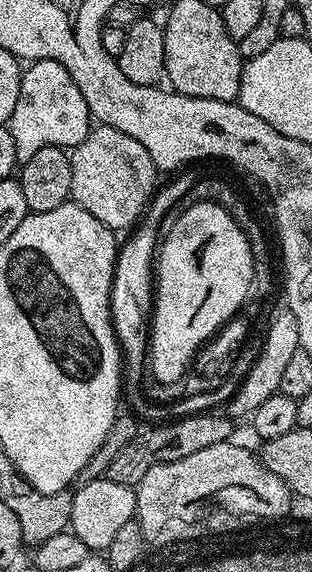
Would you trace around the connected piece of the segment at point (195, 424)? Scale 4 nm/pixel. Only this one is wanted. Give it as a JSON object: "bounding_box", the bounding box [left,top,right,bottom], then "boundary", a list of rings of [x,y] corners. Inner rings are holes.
{"bounding_box":[107,412,234,486],"boundary":[[[202,412],[199,416],[183,416],[172,422],[166,422],[156,426],[149,426],[149,429],[138,431],[137,436],[115,458],[107,473],[107,479],[111,482],[119,482],[136,486],[151,470],[151,466],[159,462],[175,462],[179,458],[187,458],[187,454],[196,454],[198,450],[204,450],[207,446],[226,443],[233,432],[234,421],[228,415],[217,416],[213,412]]]}

